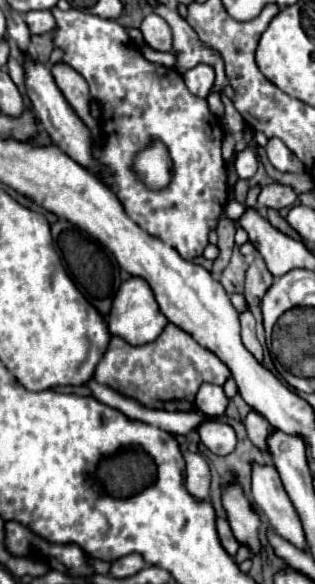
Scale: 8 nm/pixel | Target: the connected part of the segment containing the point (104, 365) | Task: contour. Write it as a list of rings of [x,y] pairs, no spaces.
[[[167,324],[153,344],[143,346],[131,346],[123,338],[113,336],[95,370],[95,380],[99,384],[105,384],[123,396],[137,400],[145,408],[171,412],[193,412],[199,386],[205,382],[225,384],[229,376],[229,368],[215,354],[199,346],[191,334],[175,324]]]

